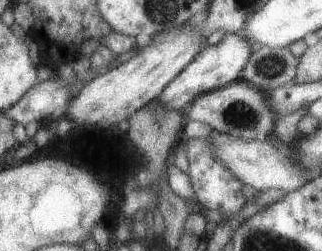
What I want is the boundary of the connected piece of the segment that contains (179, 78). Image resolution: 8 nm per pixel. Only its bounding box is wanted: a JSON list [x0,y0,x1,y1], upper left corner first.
[155,28,252,111]

